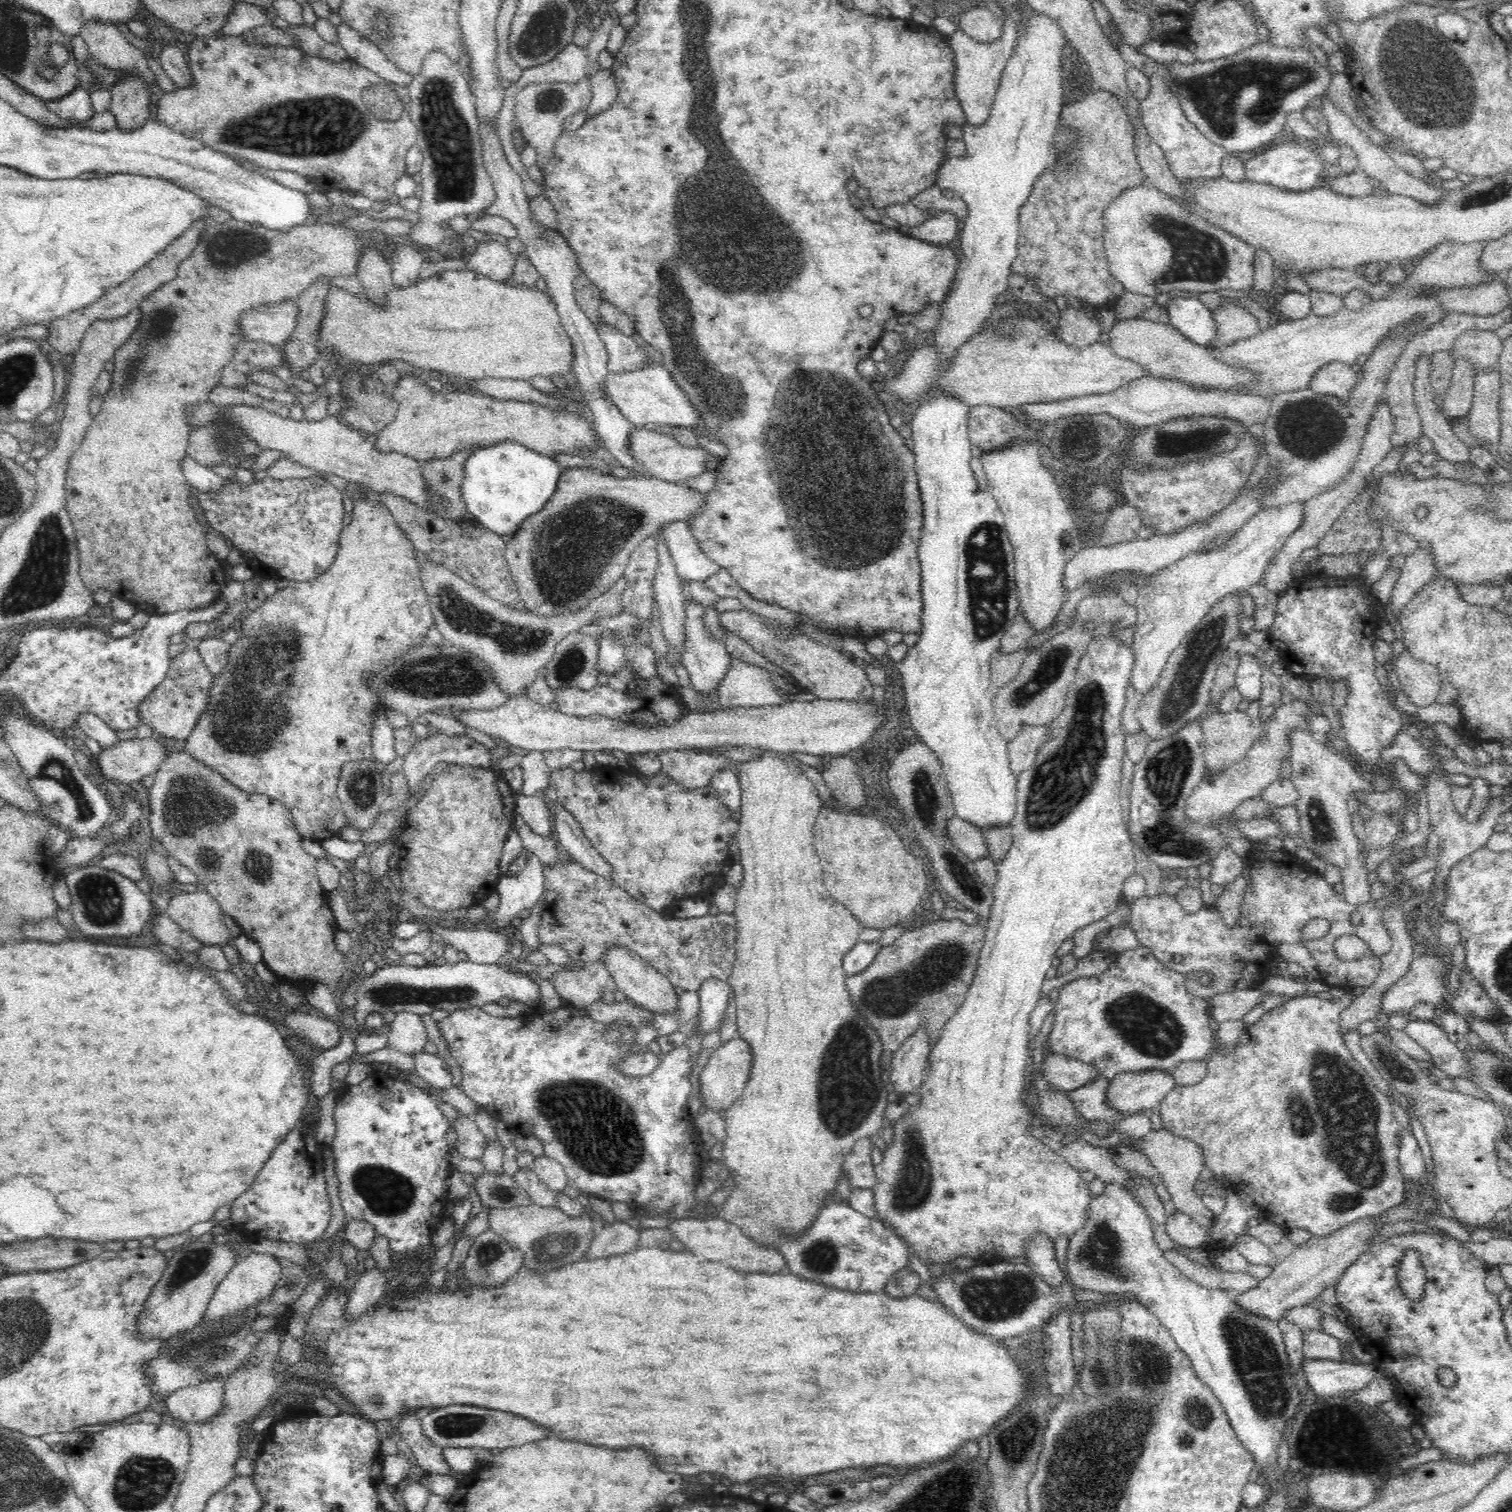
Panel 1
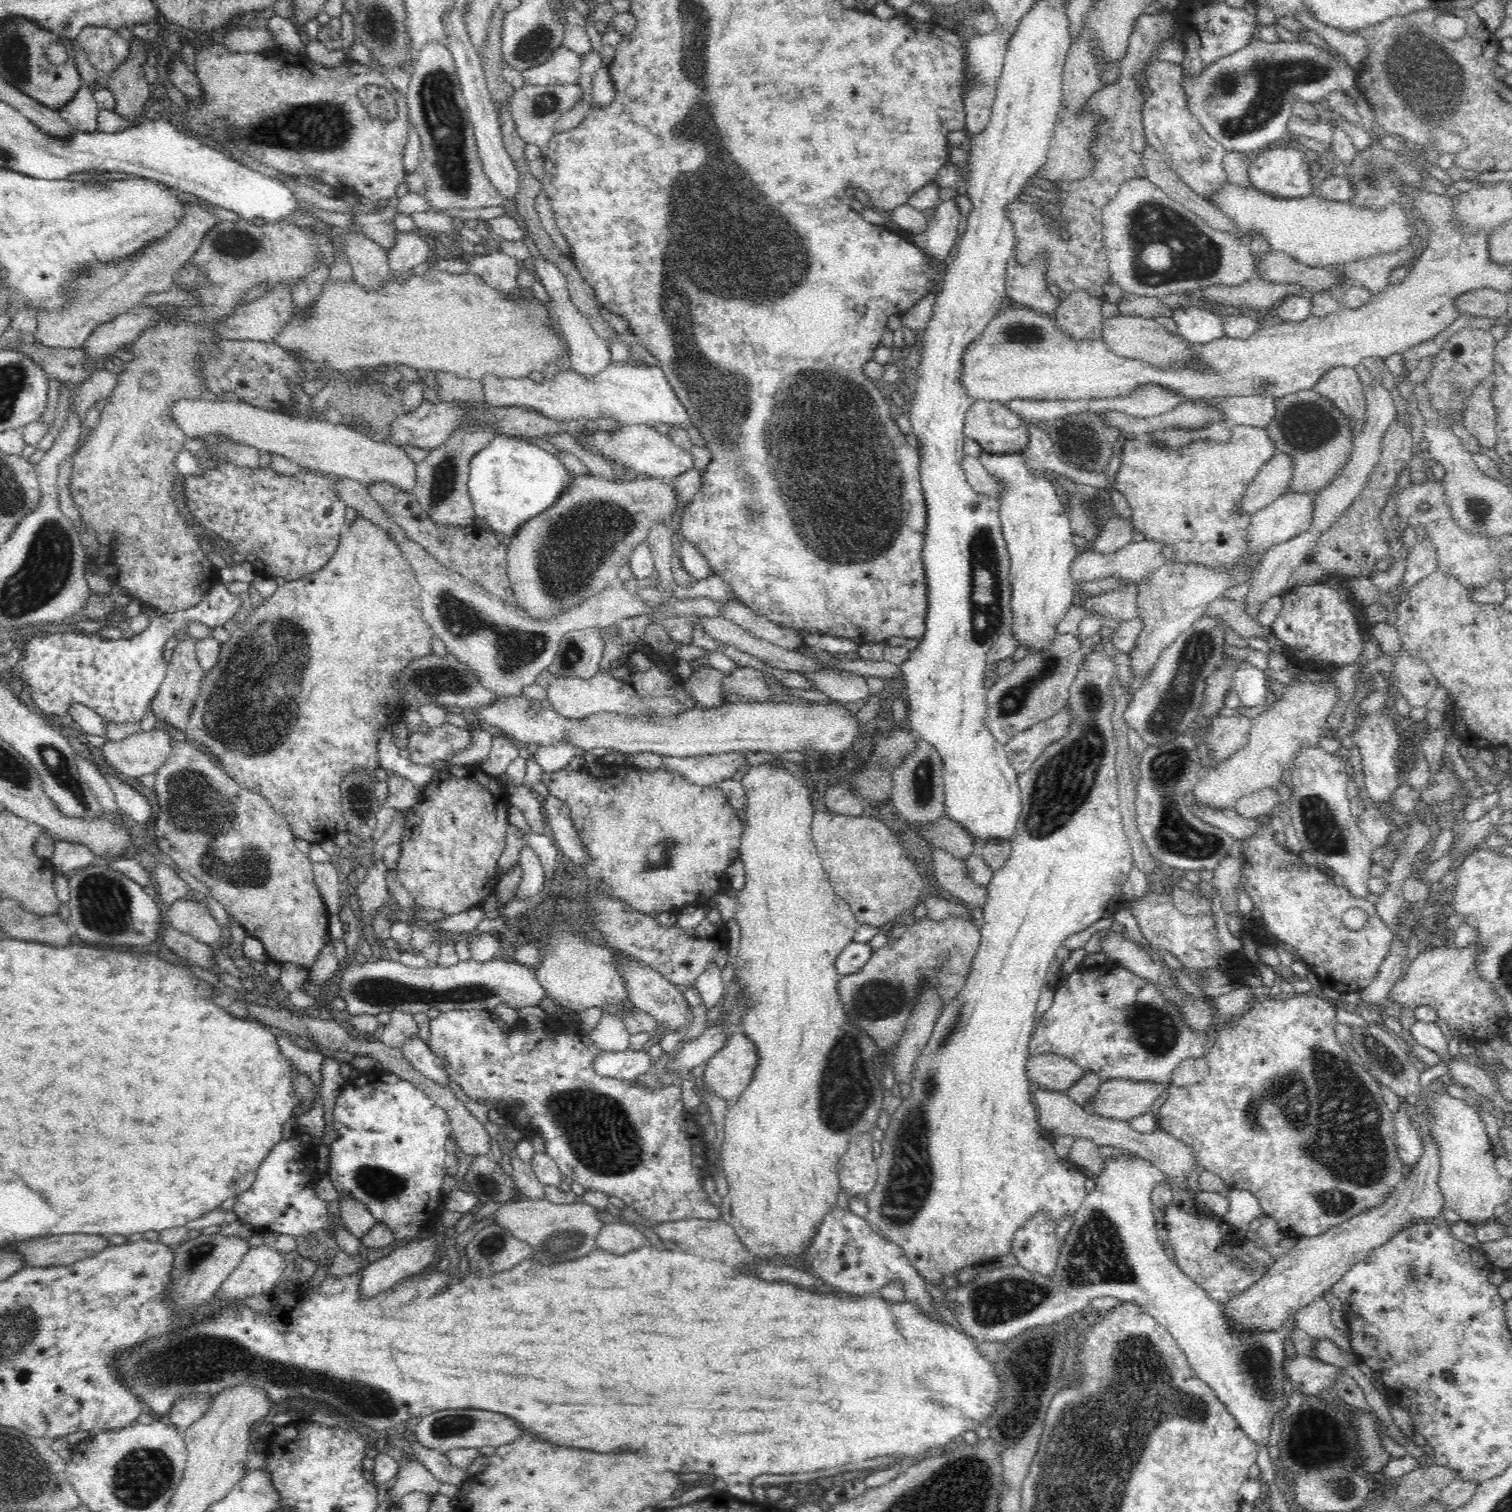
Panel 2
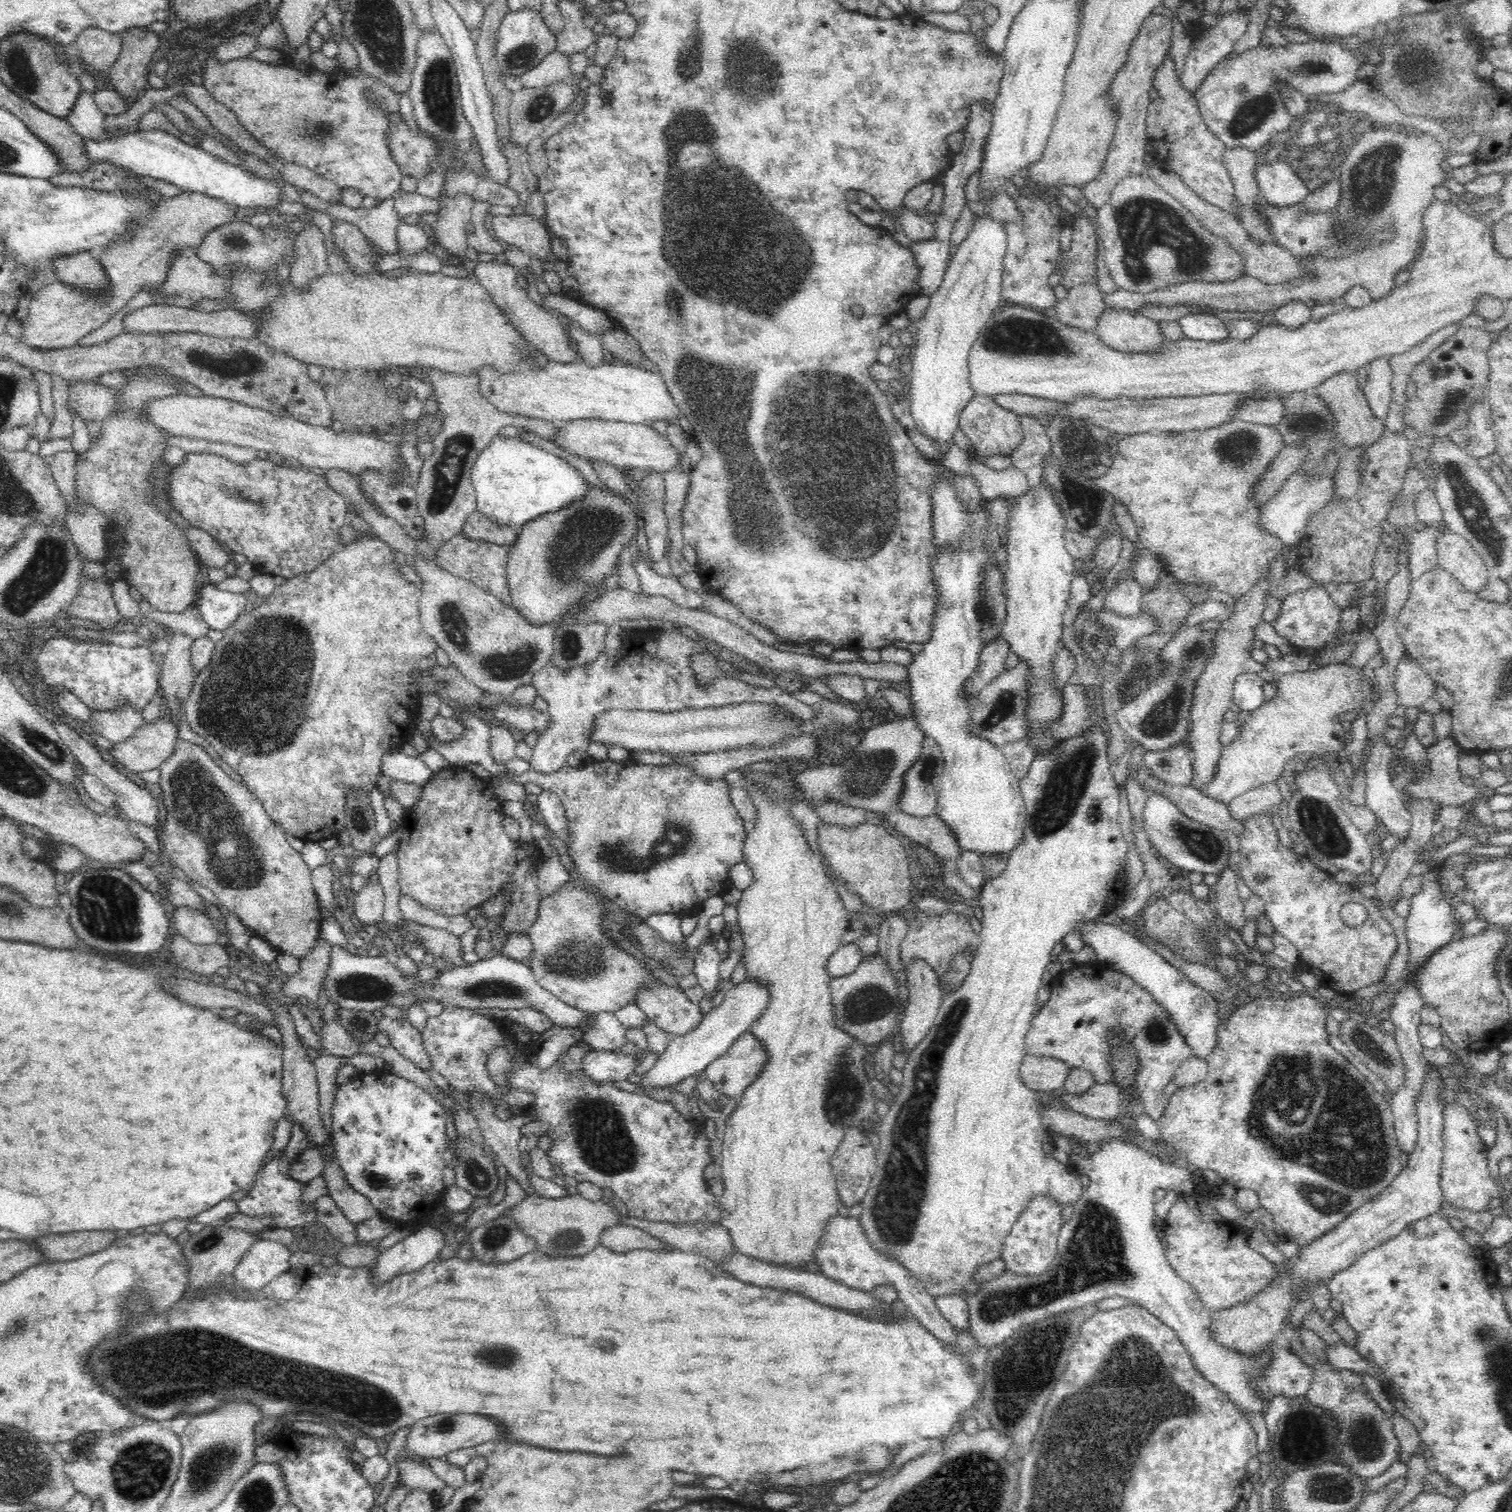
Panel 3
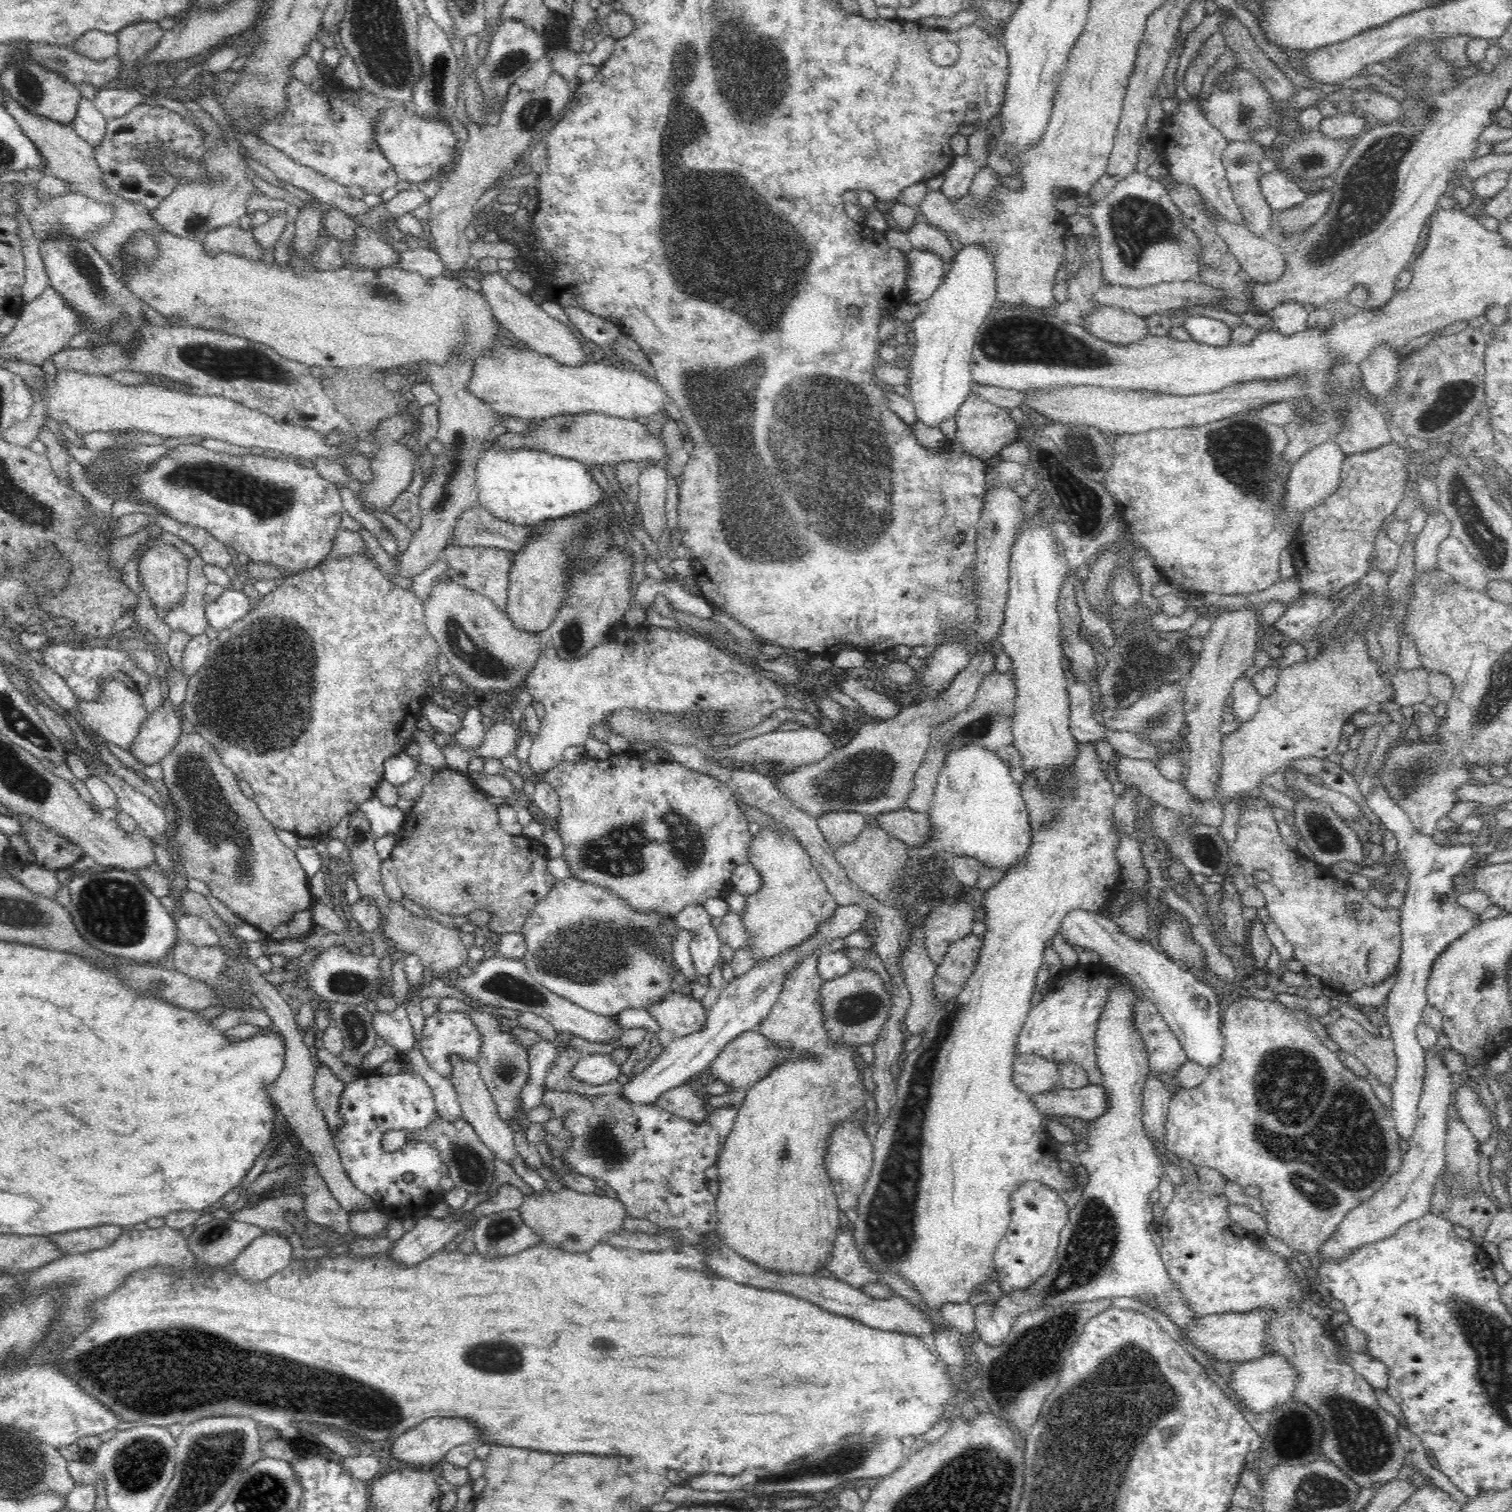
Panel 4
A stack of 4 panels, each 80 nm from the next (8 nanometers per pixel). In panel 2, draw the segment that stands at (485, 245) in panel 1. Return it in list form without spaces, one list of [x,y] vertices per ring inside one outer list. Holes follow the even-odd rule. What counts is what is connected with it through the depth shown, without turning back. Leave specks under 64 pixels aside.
[[[494,251],[491,254],[475,255],[474,260],[467,265],[470,272],[480,275],[492,288],[507,296],[523,297],[517,281],[521,264],[516,258]]]

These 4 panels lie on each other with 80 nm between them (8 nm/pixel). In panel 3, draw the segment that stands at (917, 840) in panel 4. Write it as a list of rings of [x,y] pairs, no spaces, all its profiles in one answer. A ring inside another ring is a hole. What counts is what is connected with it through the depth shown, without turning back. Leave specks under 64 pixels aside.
[[[897,810],[896,812],[891,812],[886,817],[886,822],[889,823],[889,826],[894,827],[899,834],[908,837],[912,843],[916,843],[918,846],[925,847],[936,853],[936,856],[939,858],[956,862],[964,852],[963,848],[960,847],[954,831],[936,815],[927,818],[916,817]]]

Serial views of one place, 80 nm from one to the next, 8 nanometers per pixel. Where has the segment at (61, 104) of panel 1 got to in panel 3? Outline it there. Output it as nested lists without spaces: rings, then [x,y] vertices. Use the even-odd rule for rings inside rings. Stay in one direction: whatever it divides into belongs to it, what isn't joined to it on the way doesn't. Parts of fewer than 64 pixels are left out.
[[[82,91],[66,119],[83,138],[100,139],[106,132],[104,115],[93,96]]]

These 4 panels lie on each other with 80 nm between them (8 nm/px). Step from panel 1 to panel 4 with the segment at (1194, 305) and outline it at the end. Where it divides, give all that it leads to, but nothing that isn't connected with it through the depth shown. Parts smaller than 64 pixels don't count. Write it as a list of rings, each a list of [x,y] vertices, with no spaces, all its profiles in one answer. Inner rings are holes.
[[[1200,315],[1186,316],[1181,325],[1194,341],[1202,344],[1222,348],[1228,346],[1232,340],[1232,330],[1228,324],[1214,318]]]

